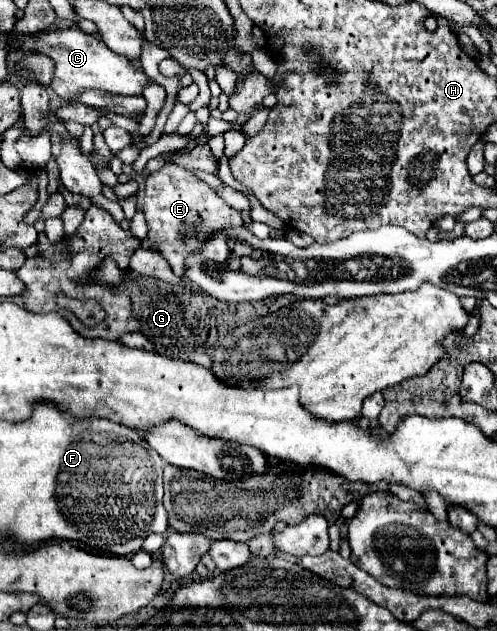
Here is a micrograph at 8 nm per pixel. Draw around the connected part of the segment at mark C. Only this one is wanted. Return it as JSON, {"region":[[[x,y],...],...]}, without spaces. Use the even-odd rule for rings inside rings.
{"region":[[[79,27],[51,31],[39,37],[21,37],[19,49],[47,53],[55,59],[55,77],[51,81],[51,89],[65,101],[73,101],[75,95],[87,89],[99,89],[117,95],[143,95],[143,89],[151,83],[141,67],[135,67],[127,57],[113,53],[107,49],[107,45],[103,45],[103,41],[97,41],[93,35],[83,33]]]}

